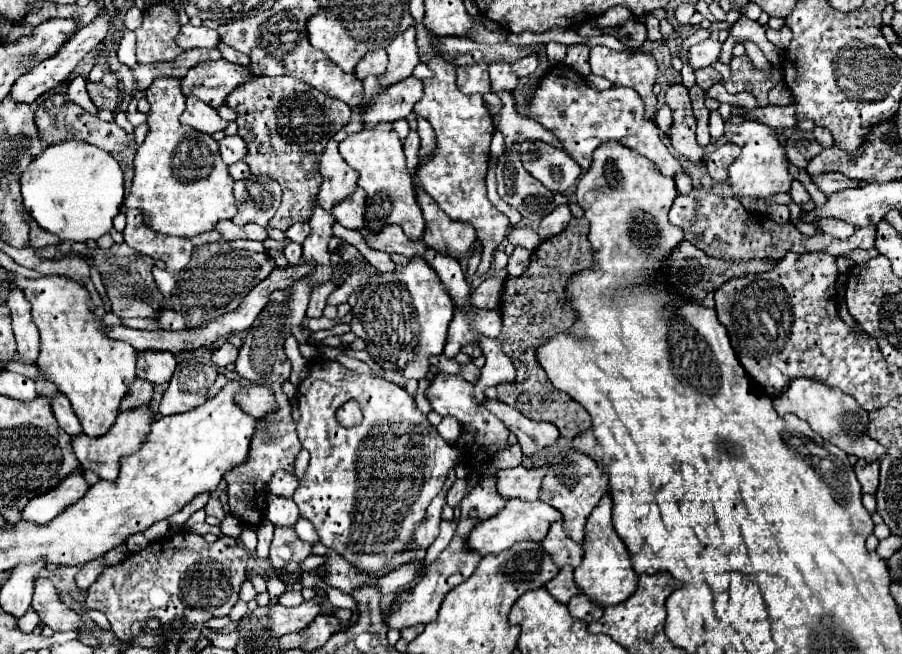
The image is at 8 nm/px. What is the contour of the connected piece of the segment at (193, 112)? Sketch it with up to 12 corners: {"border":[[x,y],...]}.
{"border":[[186,97],[180,123],[202,133],[228,125],[210,105]]}

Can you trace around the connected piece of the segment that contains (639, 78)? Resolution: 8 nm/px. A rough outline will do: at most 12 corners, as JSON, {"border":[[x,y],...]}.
{"border":[[590,49],[592,73],[632,87],[644,117],[656,113],[656,61],[650,53]]}

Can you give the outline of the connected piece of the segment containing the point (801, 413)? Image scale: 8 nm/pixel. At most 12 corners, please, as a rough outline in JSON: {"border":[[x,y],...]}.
{"border":[[796,379],[774,399],[848,455],[886,453],[868,437],[868,413],[852,397]]}

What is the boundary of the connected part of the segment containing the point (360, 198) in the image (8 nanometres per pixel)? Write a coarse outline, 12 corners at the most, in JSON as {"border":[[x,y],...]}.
{"border":[[364,189],[338,201],[332,215],[346,229],[364,227]]}

